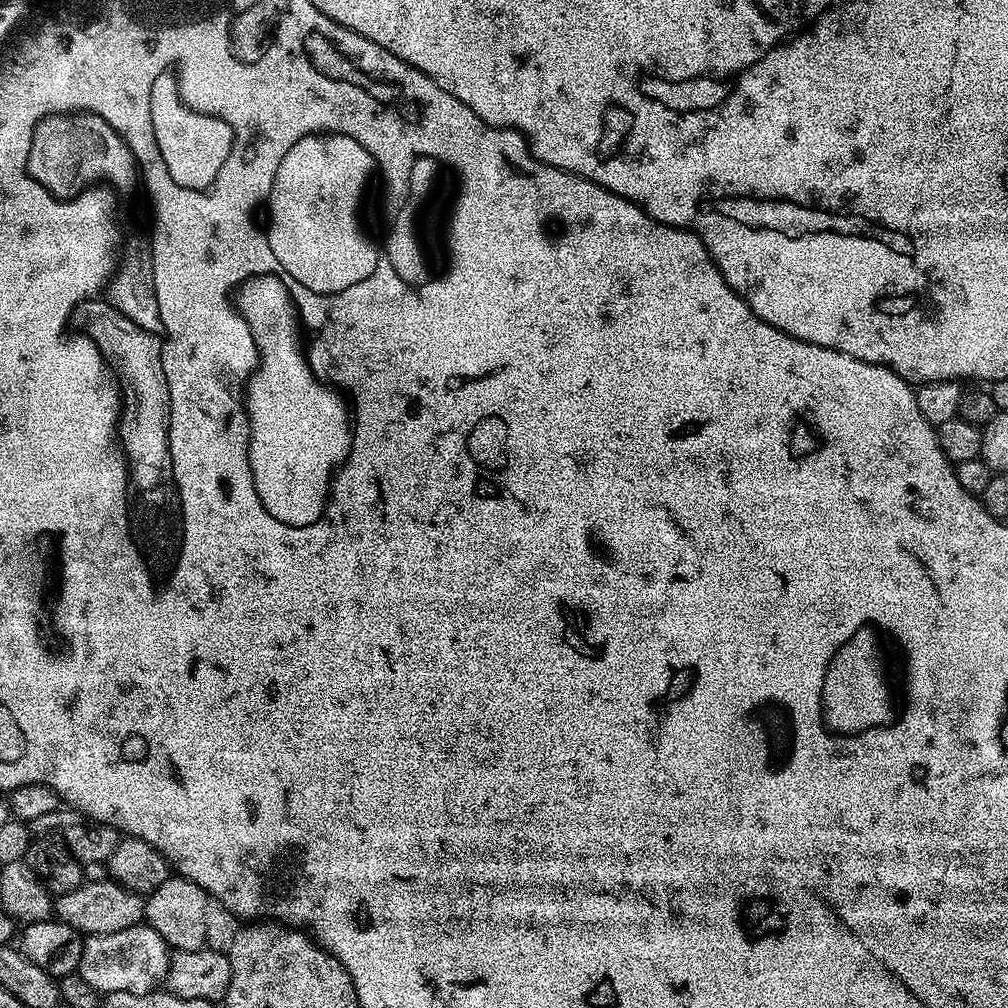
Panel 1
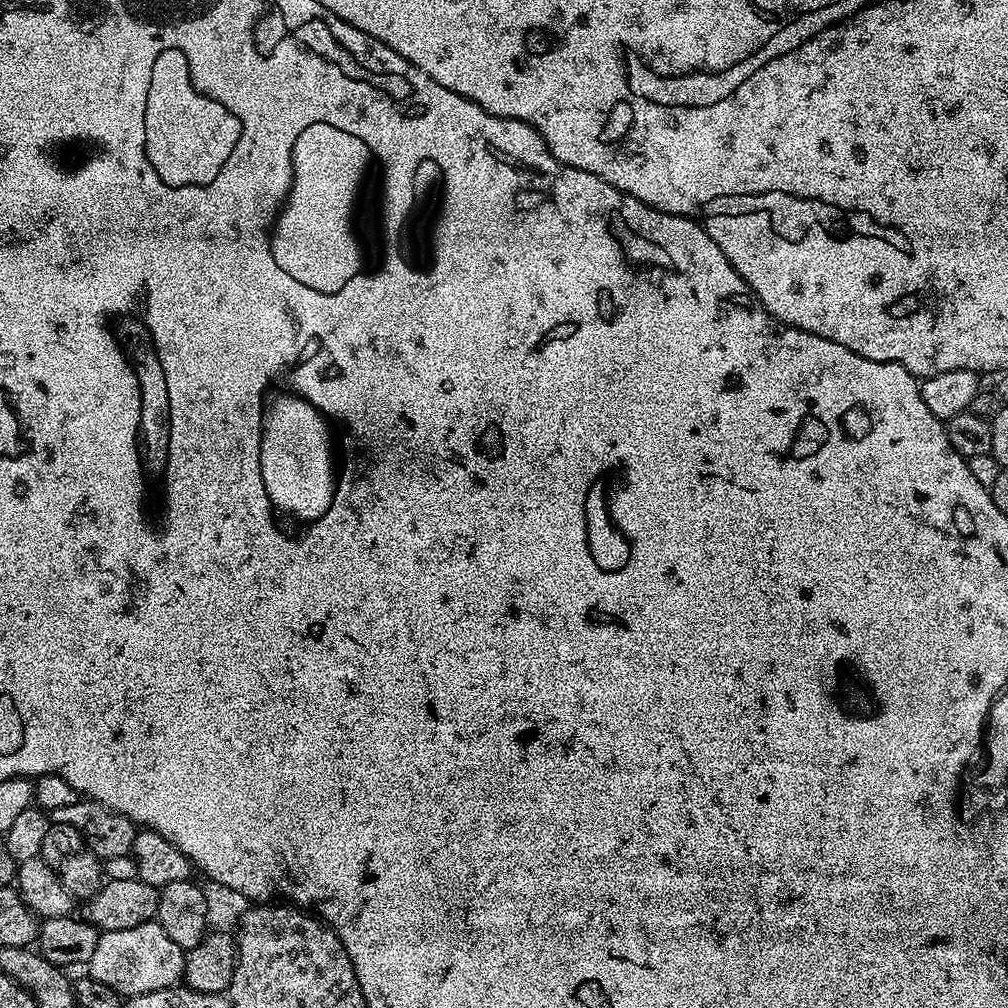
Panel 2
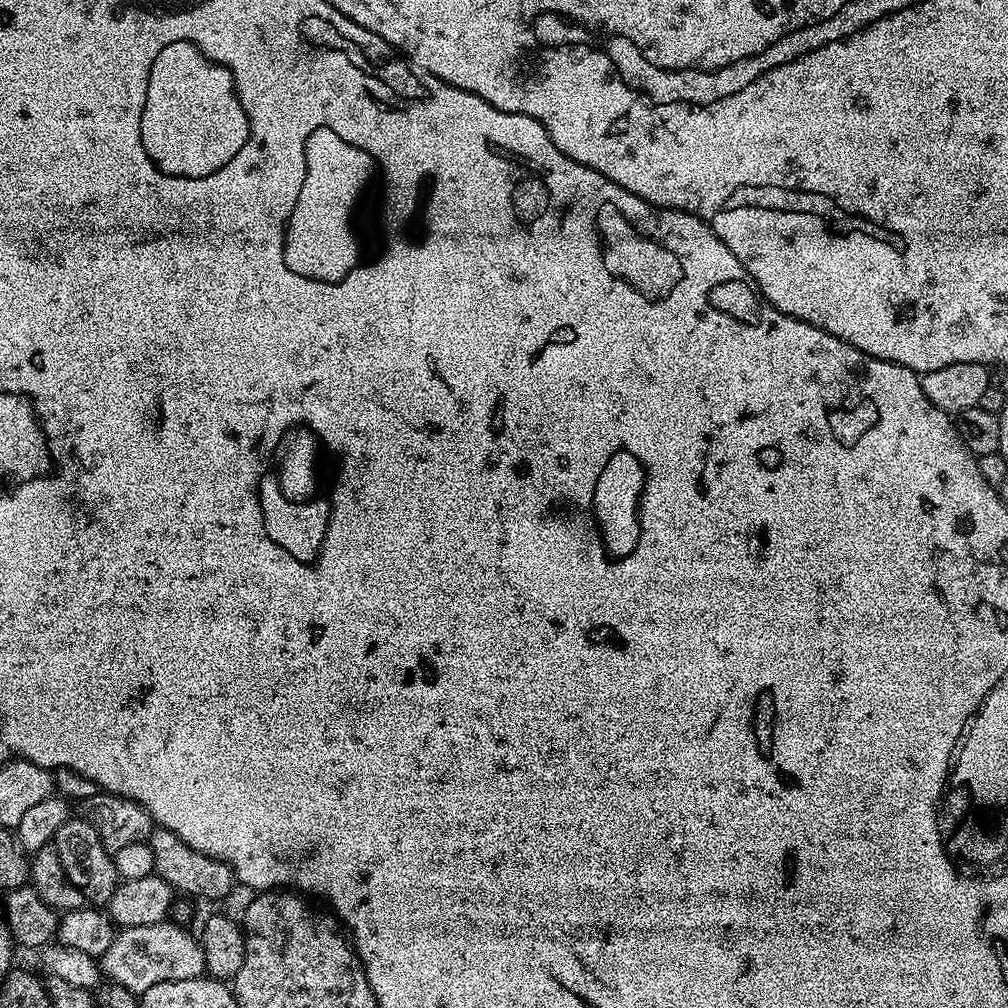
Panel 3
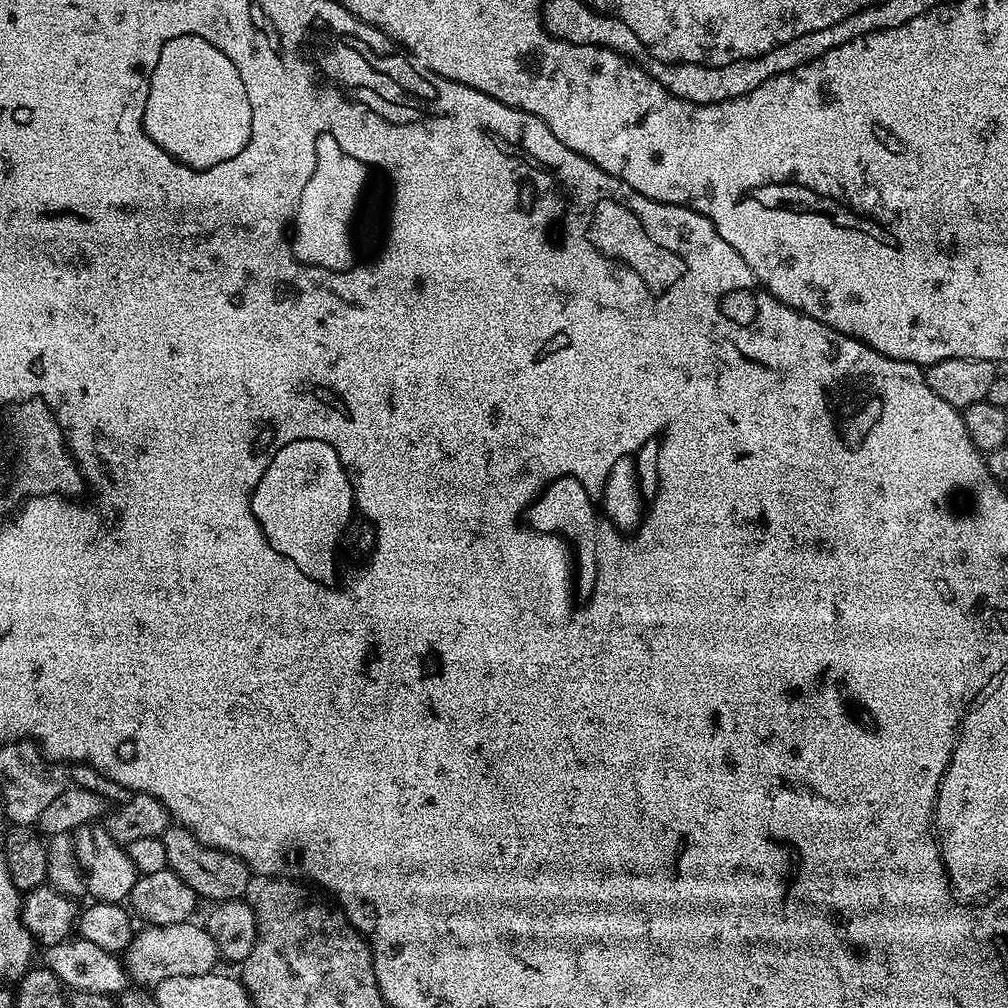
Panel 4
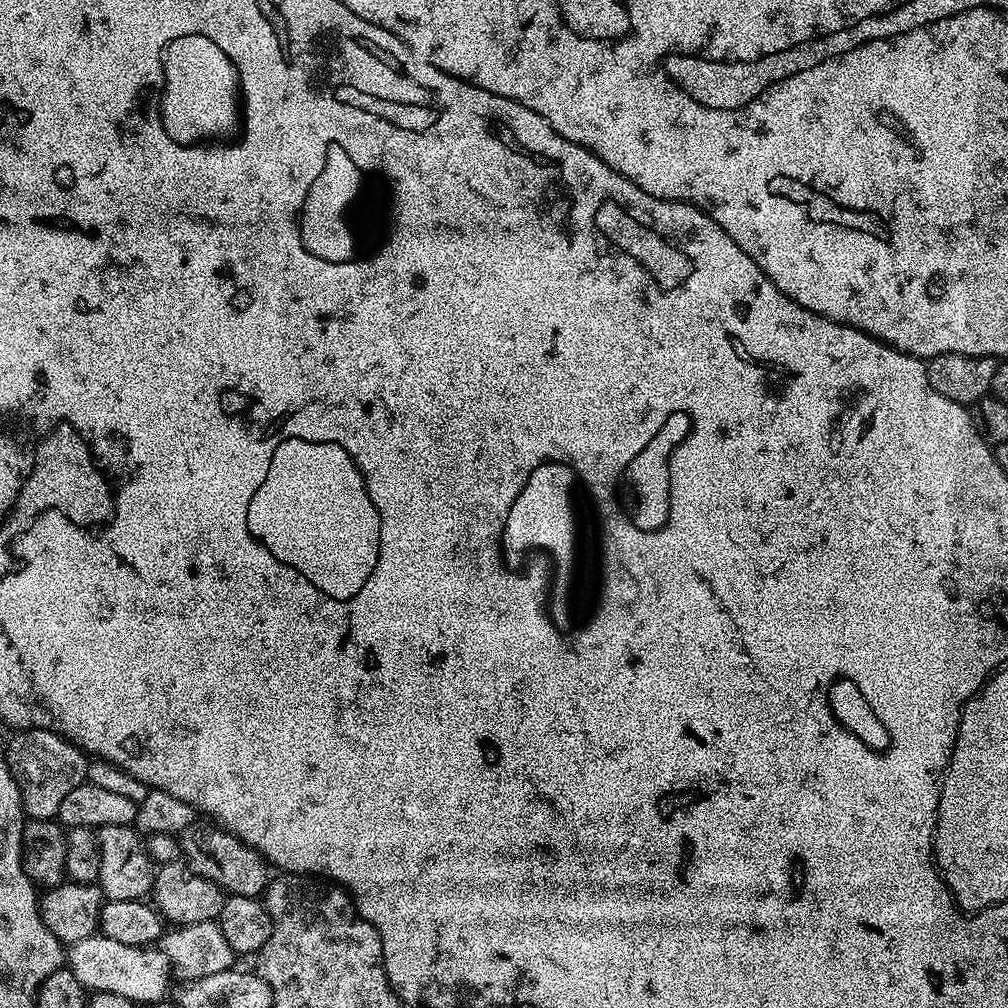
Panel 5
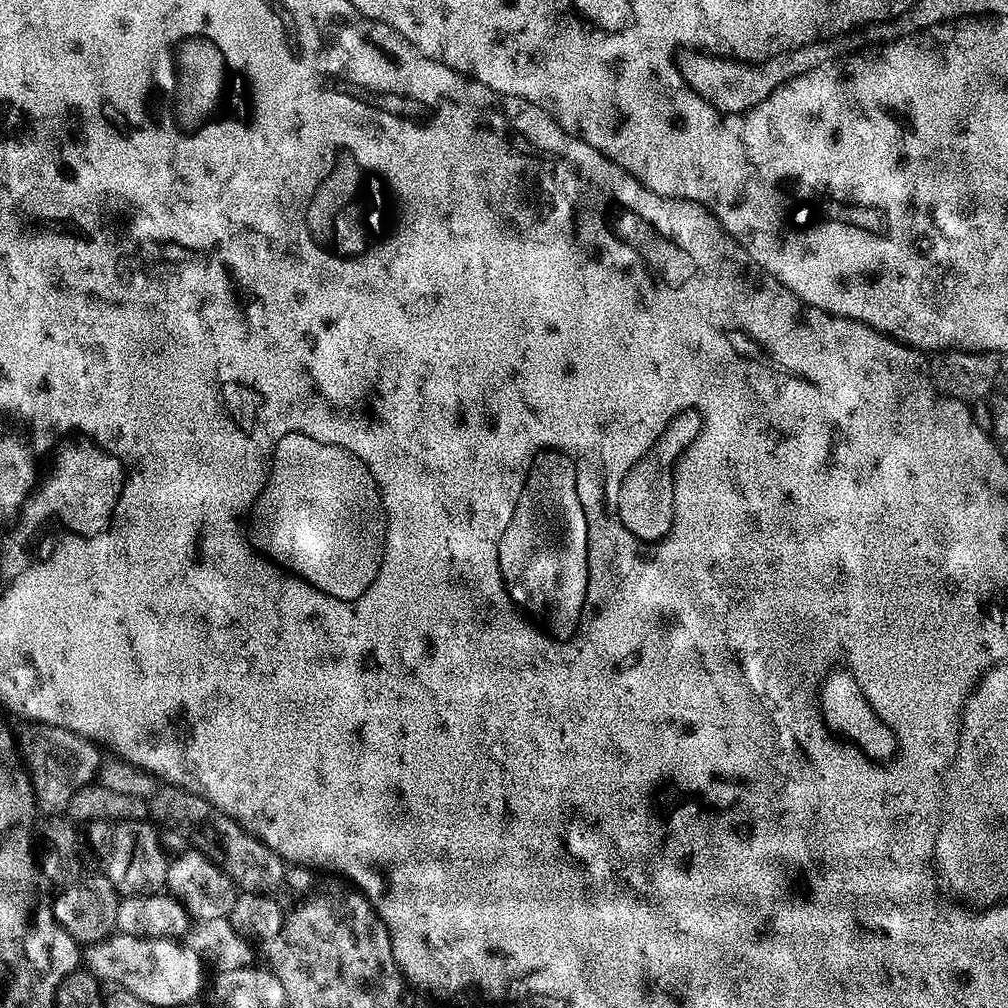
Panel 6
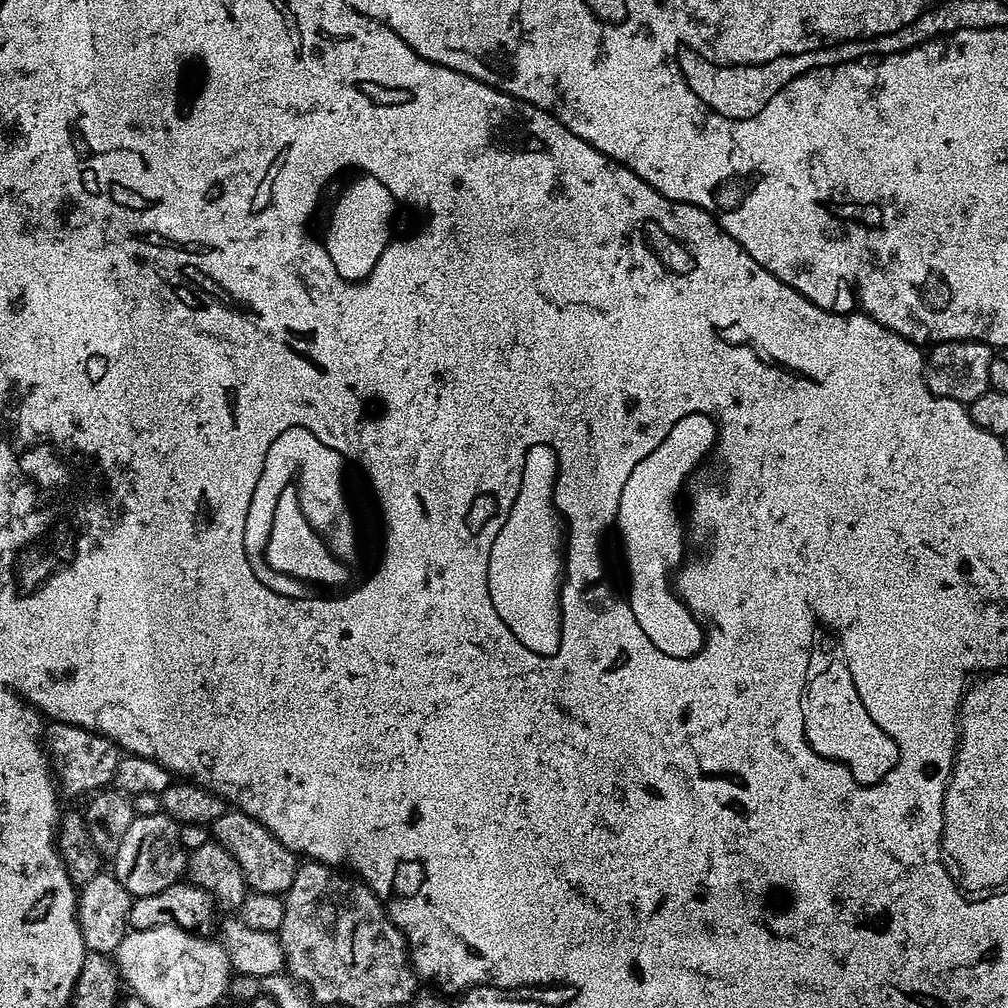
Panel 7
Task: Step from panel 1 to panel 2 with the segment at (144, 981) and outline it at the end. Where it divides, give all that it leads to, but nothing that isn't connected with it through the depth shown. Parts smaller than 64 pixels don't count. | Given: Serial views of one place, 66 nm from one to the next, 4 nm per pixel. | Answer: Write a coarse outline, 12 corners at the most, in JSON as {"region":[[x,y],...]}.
{"region":[[160,923],[100,932],[87,975],[124,998],[175,988],[186,952]]}

